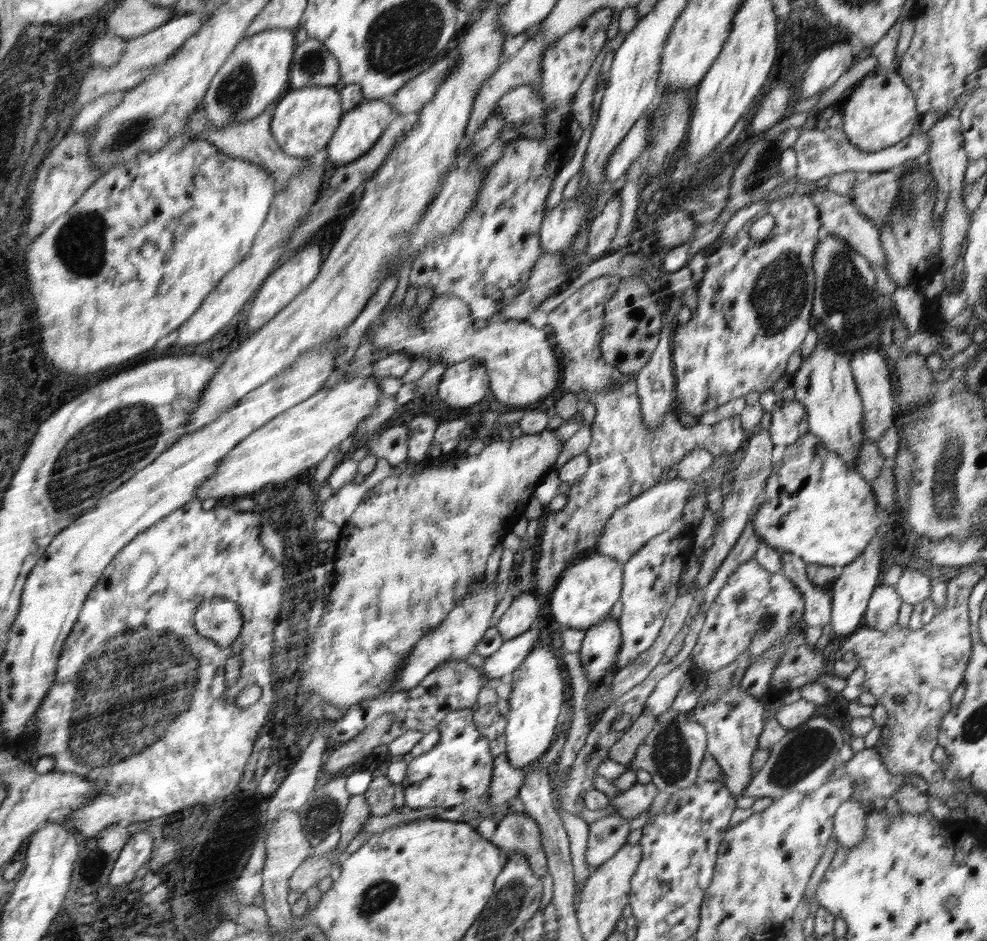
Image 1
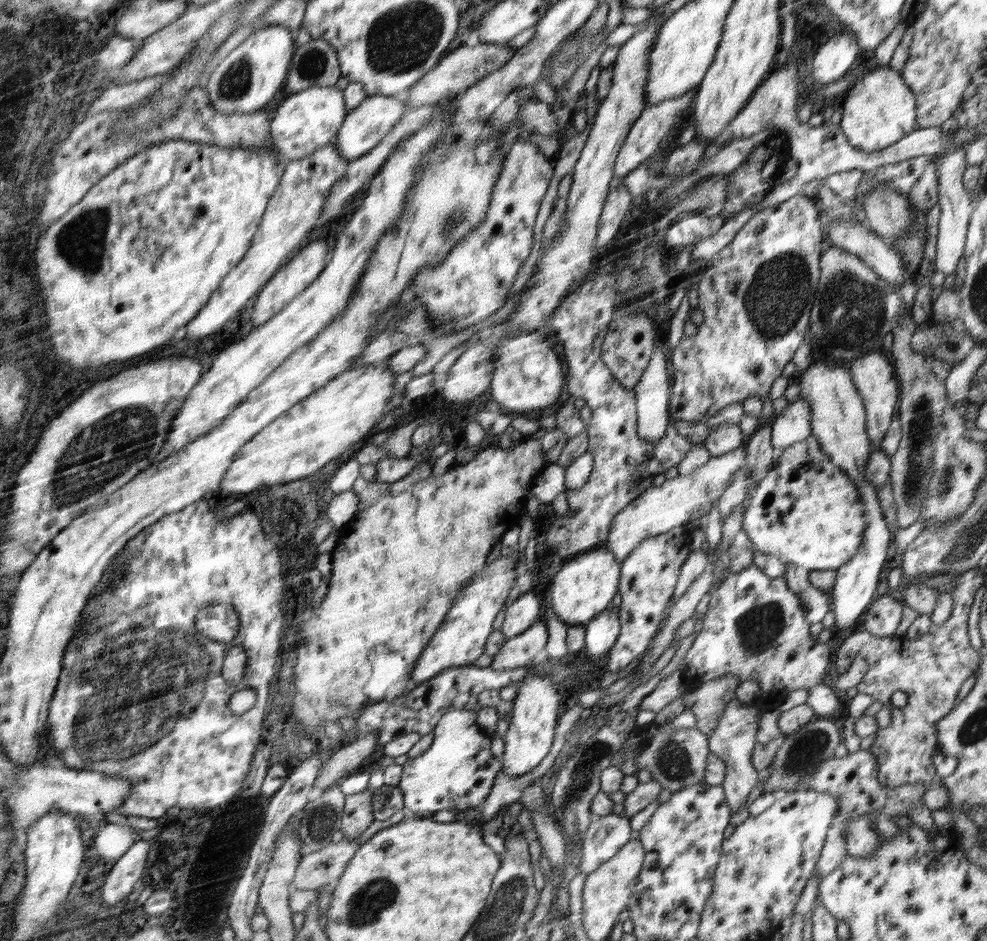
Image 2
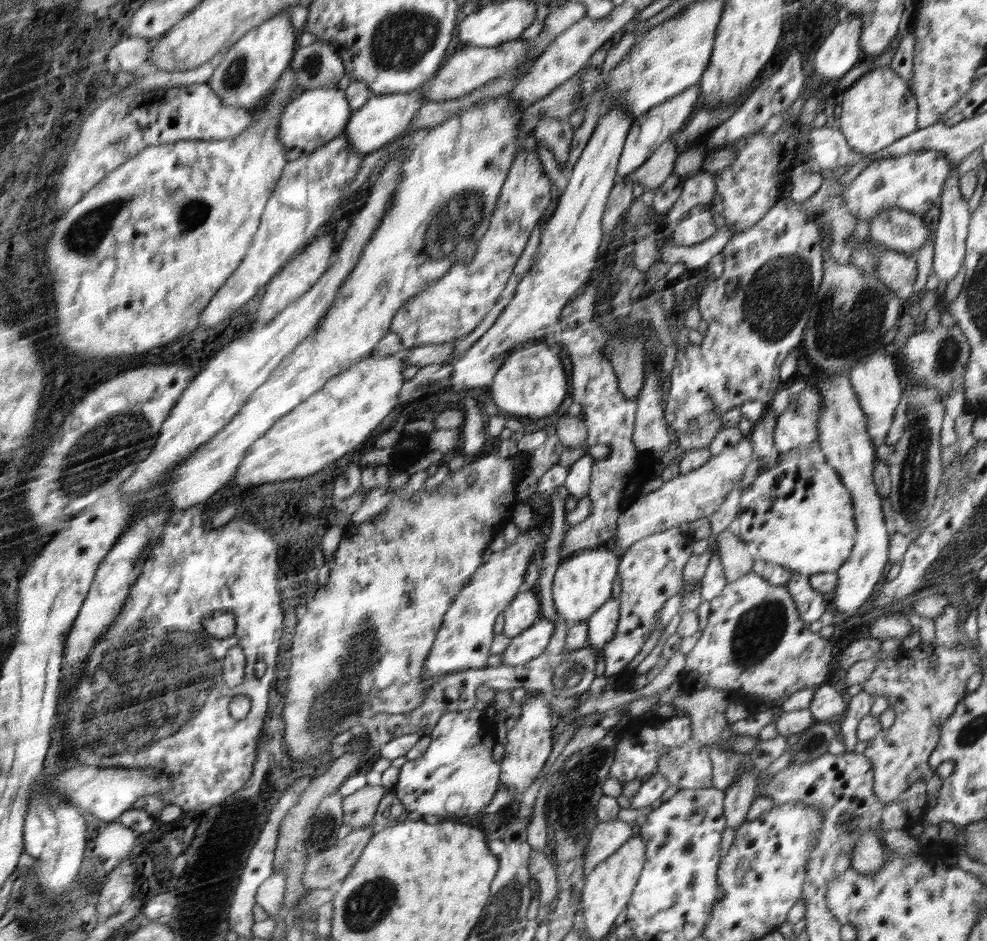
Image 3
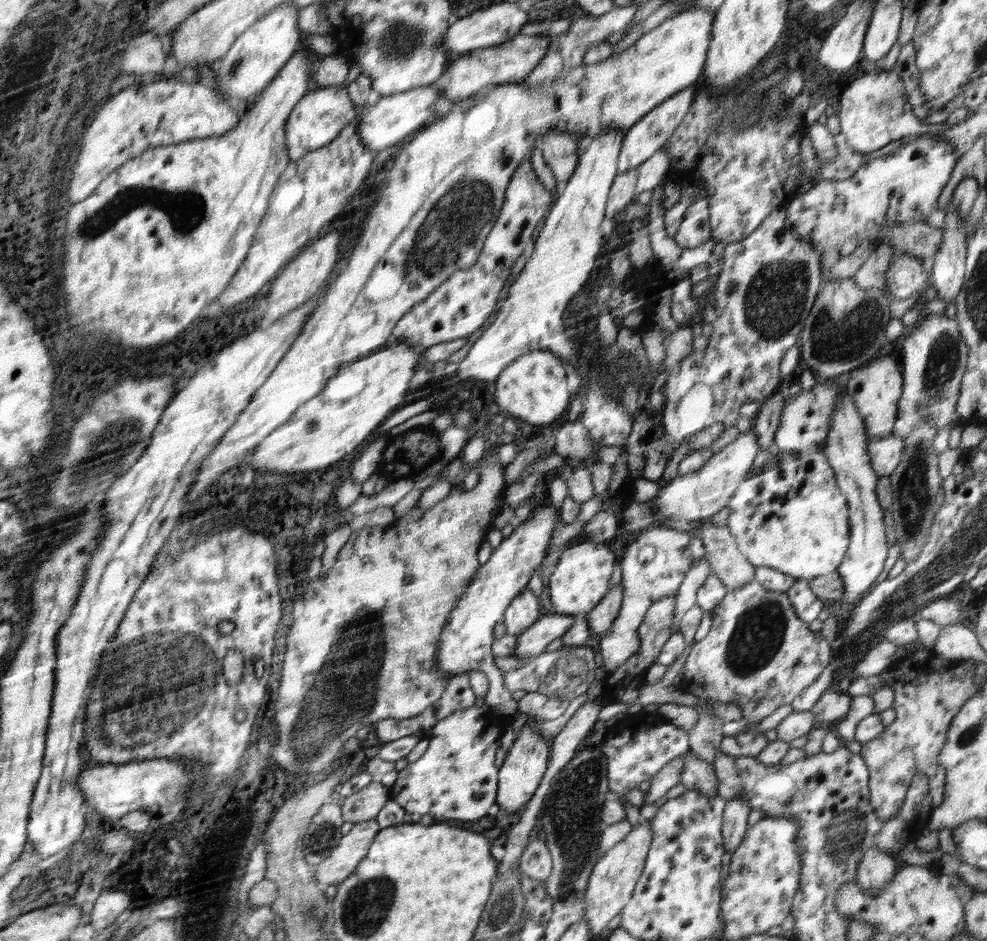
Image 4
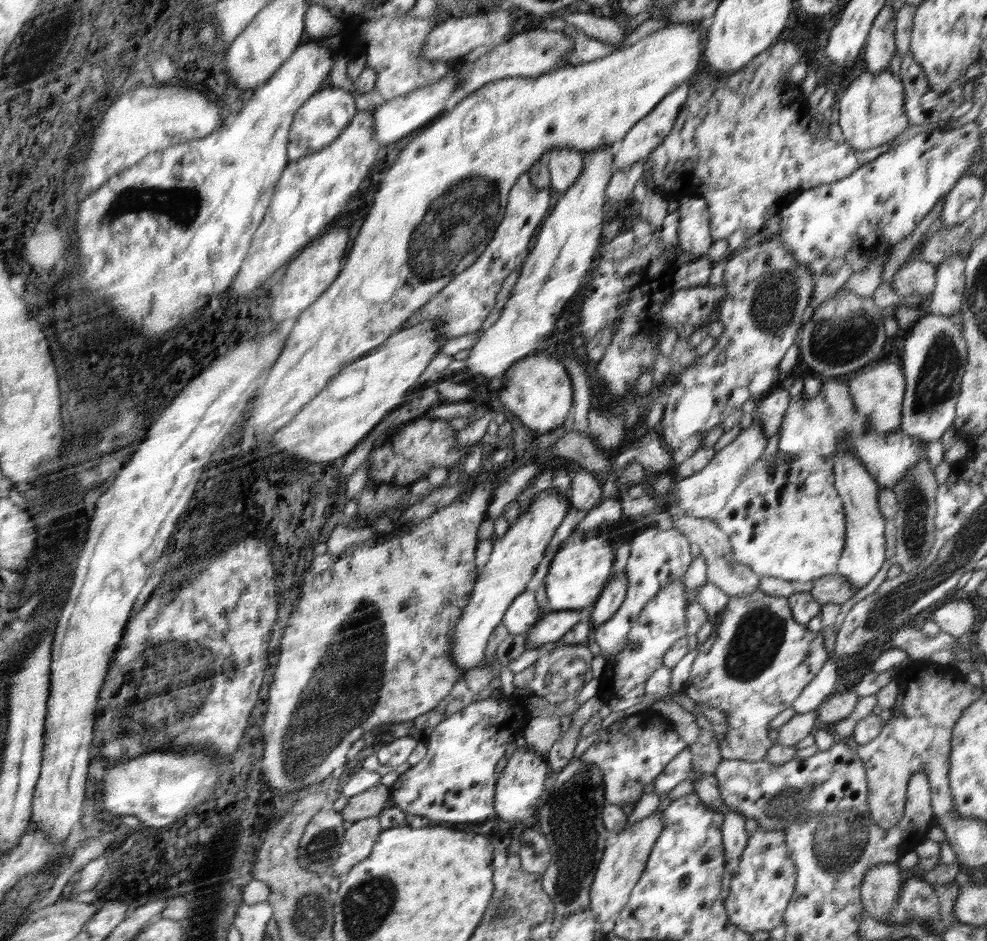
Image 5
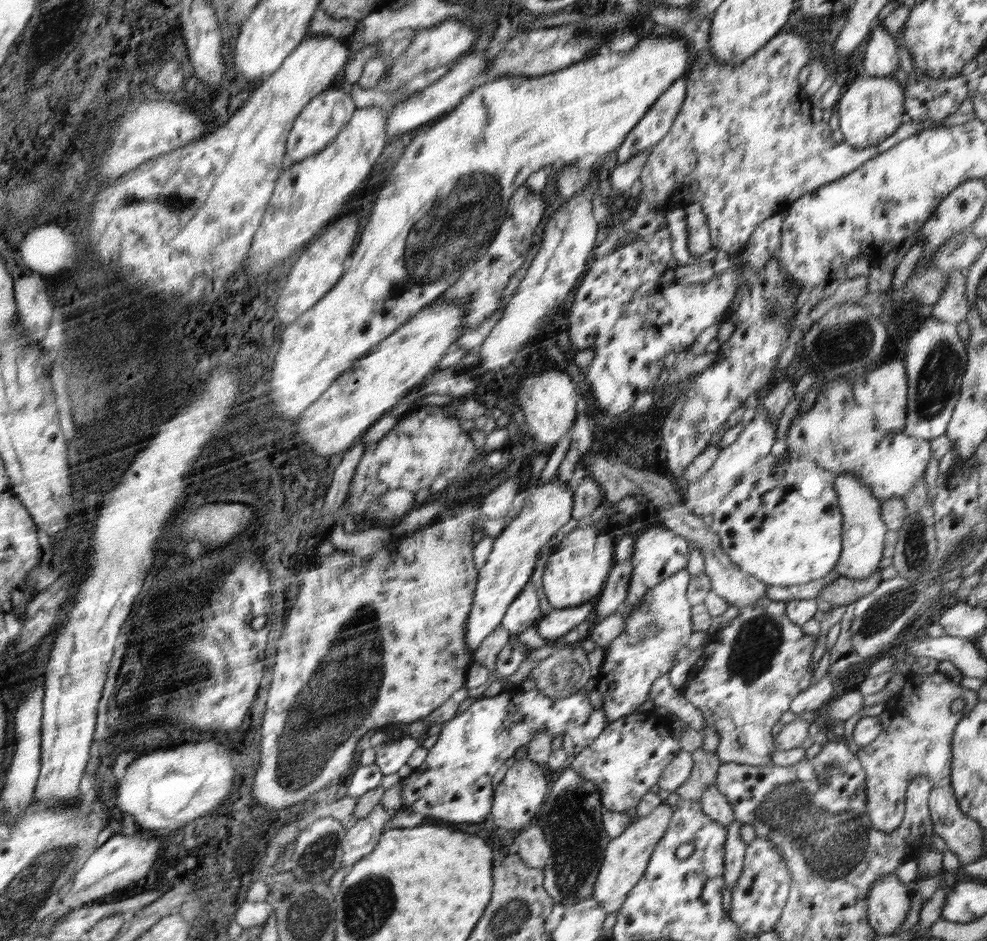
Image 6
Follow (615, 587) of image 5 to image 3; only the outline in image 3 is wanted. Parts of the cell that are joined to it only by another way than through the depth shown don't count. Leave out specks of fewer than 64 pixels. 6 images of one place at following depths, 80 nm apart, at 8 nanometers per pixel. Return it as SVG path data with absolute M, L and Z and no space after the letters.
M611 598L586 620L586 639L590 648L598 650L615 638L619 624L619 610L619 599Z

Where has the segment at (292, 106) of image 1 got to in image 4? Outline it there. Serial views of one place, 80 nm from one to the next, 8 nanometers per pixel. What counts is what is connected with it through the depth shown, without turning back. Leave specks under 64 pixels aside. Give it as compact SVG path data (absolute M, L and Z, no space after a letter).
M345 86L314 88L292 110L288 120L287 142L290 161L302 158L305 154L318 150L332 142L341 130L357 118L357 109L348 98Z

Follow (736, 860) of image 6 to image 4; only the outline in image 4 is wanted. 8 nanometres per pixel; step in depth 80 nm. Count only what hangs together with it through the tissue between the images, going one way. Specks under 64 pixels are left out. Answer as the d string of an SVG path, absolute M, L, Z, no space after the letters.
M743 796L731 798L727 800L726 809L724 813L724 824L722 826L722 833L724 835L724 846L727 847L728 854L734 854L735 850L739 848L745 834L747 834L747 818L750 814L751 806Z

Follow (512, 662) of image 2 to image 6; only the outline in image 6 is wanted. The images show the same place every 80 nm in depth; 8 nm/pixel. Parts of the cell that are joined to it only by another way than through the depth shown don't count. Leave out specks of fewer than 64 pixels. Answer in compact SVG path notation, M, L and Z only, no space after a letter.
M585 602L583 605L565 609L553 609L537 623L538 634L543 639L561 641L562 637L584 622L592 612L594 603Z

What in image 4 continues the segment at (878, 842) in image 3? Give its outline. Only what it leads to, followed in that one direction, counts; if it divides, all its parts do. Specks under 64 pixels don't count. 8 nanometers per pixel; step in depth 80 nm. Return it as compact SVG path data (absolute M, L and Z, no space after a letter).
M873 846L865 852L857 868L857 884L863 890L873 890L879 894L889 883L891 877L897 871L899 860Z

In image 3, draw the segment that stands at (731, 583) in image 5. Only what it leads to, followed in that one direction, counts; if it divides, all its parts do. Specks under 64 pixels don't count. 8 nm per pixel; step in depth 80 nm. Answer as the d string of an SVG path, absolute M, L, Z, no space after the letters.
M729 527L717 536L715 544L717 544L717 555L727 583L736 581L753 570L752 555Z

